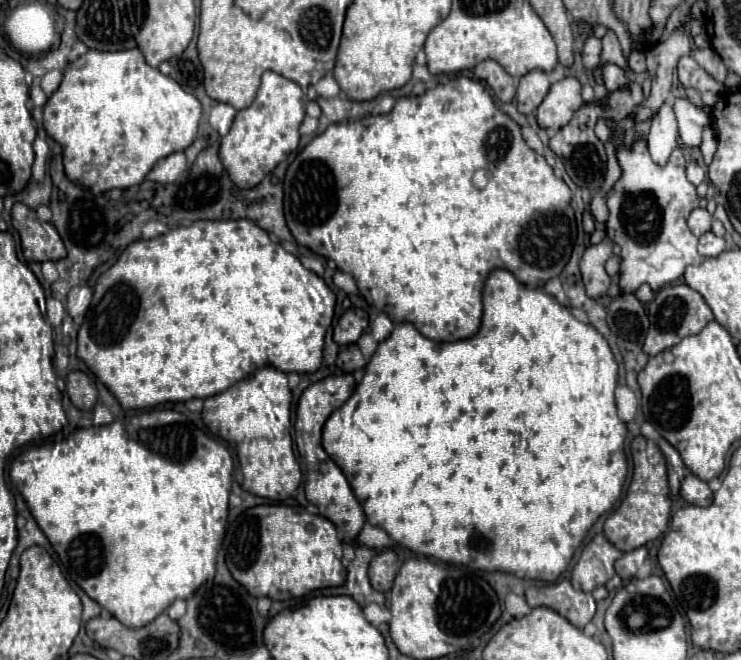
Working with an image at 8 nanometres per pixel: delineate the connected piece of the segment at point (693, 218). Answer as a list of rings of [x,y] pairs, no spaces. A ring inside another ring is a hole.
[[[702,207],[694,209],[694,211],[690,213],[690,217],[688,217],[688,227],[690,227],[690,231],[692,231],[696,237],[700,237],[702,233],[710,231],[710,225],[712,225],[712,215],[710,215],[706,209],[702,209]]]

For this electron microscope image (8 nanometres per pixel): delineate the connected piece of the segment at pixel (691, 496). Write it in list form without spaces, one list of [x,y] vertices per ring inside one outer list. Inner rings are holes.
[[[686,475],[681,483],[680,496],[686,499],[690,505],[700,505],[706,507],[712,503],[712,491],[706,481],[698,479],[696,475]]]

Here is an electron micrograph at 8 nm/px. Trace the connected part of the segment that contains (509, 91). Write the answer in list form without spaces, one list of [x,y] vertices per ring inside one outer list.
[[[482,61],[474,67],[474,75],[480,81],[486,81],[486,85],[494,91],[494,95],[502,101],[502,103],[510,103],[516,95],[516,83],[514,77],[508,75],[496,61]]]

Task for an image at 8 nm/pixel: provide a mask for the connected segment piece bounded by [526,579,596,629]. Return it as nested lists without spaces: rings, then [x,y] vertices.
[[[568,579],[554,585],[530,587],[526,591],[526,597],[530,607],[550,607],[578,629],[584,629],[584,625],[590,623],[596,611],[592,595],[576,591]]]

